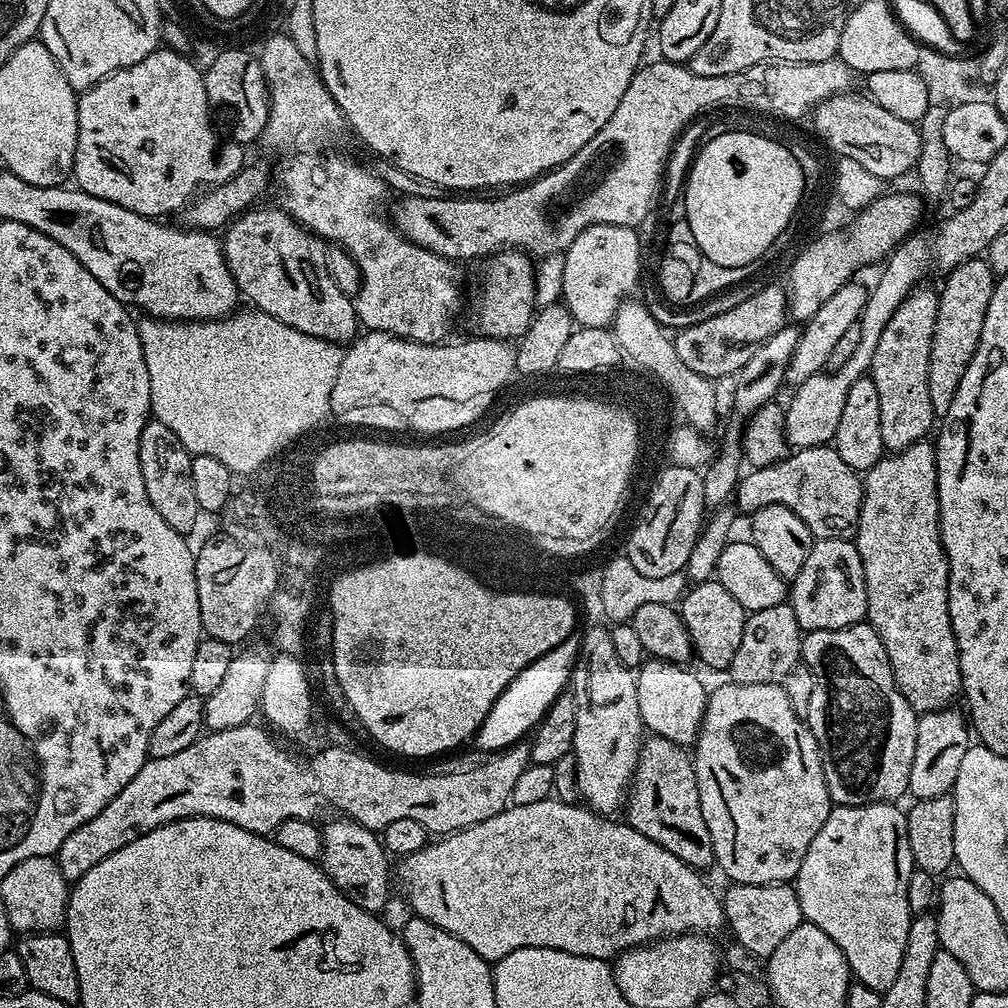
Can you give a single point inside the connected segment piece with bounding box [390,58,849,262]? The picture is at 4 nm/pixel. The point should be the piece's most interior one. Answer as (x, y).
(615, 179)

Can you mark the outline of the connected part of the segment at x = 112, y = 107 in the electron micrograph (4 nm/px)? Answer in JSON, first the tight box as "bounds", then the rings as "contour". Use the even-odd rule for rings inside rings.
{"bounds":[72,46,245,218],"contour":[[[161,46],[146,58],[142,58],[142,62],[134,62],[134,66],[126,66],[122,70],[111,72],[106,78],[98,81],[93,88],[85,88],[79,93],[76,101],[78,146],[76,147],[76,157],[72,167],[75,187],[86,194],[94,194],[94,198],[102,198],[106,202],[114,202],[126,210],[134,210],[134,214],[142,214],[153,218],[168,218],[171,212],[179,213],[184,205],[201,190],[207,190],[217,184],[225,184],[227,180],[237,176],[241,168],[245,167],[245,145],[236,143],[232,138],[224,141],[216,137],[216,132],[212,129],[212,116],[208,113],[210,103],[206,94],[204,77],[201,69],[196,69],[186,57],[187,55],[173,52],[167,46]]]}

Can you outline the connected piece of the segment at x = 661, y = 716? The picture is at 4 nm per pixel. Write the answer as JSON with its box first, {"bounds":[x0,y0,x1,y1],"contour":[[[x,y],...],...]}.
{"bounds":[636,659,709,746],"contour":[[[645,659],[636,672],[638,710],[645,729],[681,746],[692,746],[708,705],[709,689],[691,672],[691,667],[671,664],[669,660]]]}

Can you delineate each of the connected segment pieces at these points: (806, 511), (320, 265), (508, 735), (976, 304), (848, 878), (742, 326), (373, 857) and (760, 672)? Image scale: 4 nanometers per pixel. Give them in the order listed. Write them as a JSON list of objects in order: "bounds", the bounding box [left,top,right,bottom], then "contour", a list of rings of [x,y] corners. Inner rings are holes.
[{"bounds":[734,444,863,540],"contour":[[[819,444],[793,451],[776,464],[753,468],[741,475],[734,493],[734,504],[736,502],[735,507],[740,507],[745,514],[757,512],[767,504],[786,506],[794,510],[806,526],[810,526],[816,540],[852,540],[858,530],[863,497],[861,473],[846,466],[835,447]]]},{"bounds":[222,207,356,346],"contour":[[[260,207],[237,216],[222,236],[226,266],[239,295],[243,299],[245,296],[253,309],[278,318],[278,322],[286,322],[294,330],[302,330],[302,334],[341,346],[355,341],[356,305],[353,297],[343,293],[327,273],[325,241],[309,232],[282,207]]]},{"bounds":[474,634,580,754],"contour":[[[573,634],[566,638],[566,642],[558,642],[554,650],[542,654],[542,658],[530,662],[530,666],[526,666],[526,670],[519,672],[514,682],[510,682],[510,686],[502,690],[490,714],[486,714],[482,726],[476,732],[474,744],[477,744],[484,754],[495,754],[523,741],[540,723],[540,719],[546,714],[546,710],[550,710],[554,701],[565,695],[578,653],[580,653],[580,636]]]},{"bounds":[928,258,997,418],"contour":[[[977,258],[962,262],[962,266],[947,273],[943,280],[944,289],[939,289],[938,292],[940,305],[938,318],[934,322],[934,338],[930,346],[928,371],[930,406],[933,413],[940,418],[944,417],[946,410],[950,410],[950,402],[954,402],[954,394],[958,394],[962,374],[966,374],[966,366],[970,366],[970,358],[974,358],[974,350],[978,350],[978,338],[982,338],[982,322],[986,322],[986,306],[990,306],[997,277],[987,259]]]},{"bounds":[794,803,914,994],"contour":[[[895,803],[833,807],[822,830],[814,834],[814,842],[810,842],[810,850],[806,858],[802,858],[802,866],[794,881],[804,920],[818,926],[818,930],[826,930],[826,934],[838,942],[838,950],[842,950],[853,977],[881,994],[890,990],[902,967],[906,934],[914,915],[910,902],[906,902],[906,886],[910,886],[914,867],[908,841],[908,817],[896,807]]]},{"bounds":[674,282,789,382],"contour":[[[768,282],[756,294],[752,294],[744,302],[738,303],[733,309],[706,318],[705,321],[697,324],[681,327],[675,333],[676,338],[674,336],[677,357],[688,370],[707,377],[712,382],[716,382],[719,376],[730,375],[729,377],[731,377],[733,374],[739,373],[740,368],[746,366],[746,362],[750,362],[752,349],[759,348],[779,328],[783,328],[789,323],[789,299],[789,293],[785,289],[783,292],[778,285]]]},{"bounds":[319,818,390,913],"contour":[[[336,818],[328,825],[323,825],[320,837],[322,838],[322,850],[319,863],[324,873],[332,879],[334,886],[354,906],[362,906],[362,910],[383,913],[383,908],[388,904],[388,880],[390,884],[390,857],[384,851],[381,837],[373,829],[362,826],[356,820]]]},{"bounds":[726,603,802,684],"contour":[[[791,603],[770,606],[770,610],[758,610],[744,621],[742,642],[738,654],[734,654],[732,665],[726,670],[734,684],[778,684],[796,664],[801,663],[800,645],[802,633],[798,618],[794,618]]]}]

